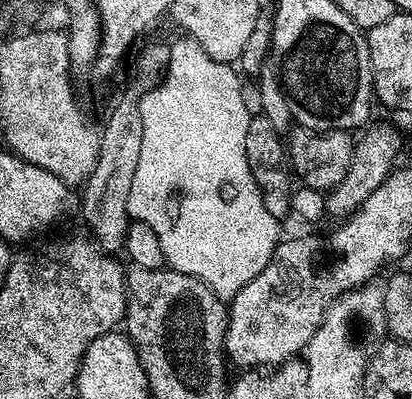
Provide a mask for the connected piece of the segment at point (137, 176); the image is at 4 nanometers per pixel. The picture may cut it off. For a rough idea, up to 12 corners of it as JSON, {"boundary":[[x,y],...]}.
{"boundary":[[171,42],[141,95],[128,215],[230,302],[281,221],[241,77]]}

